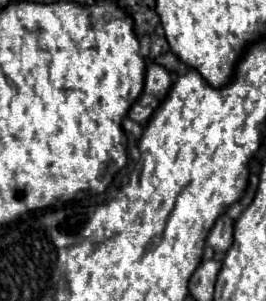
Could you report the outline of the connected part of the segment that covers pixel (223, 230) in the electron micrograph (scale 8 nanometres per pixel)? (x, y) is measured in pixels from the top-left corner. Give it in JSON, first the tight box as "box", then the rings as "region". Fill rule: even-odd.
{"box":[208,213,234,253],"region":[[[222,213],[208,235],[208,245],[212,245],[216,253],[226,253],[232,245],[232,229],[234,229],[234,219],[228,213]]]}

